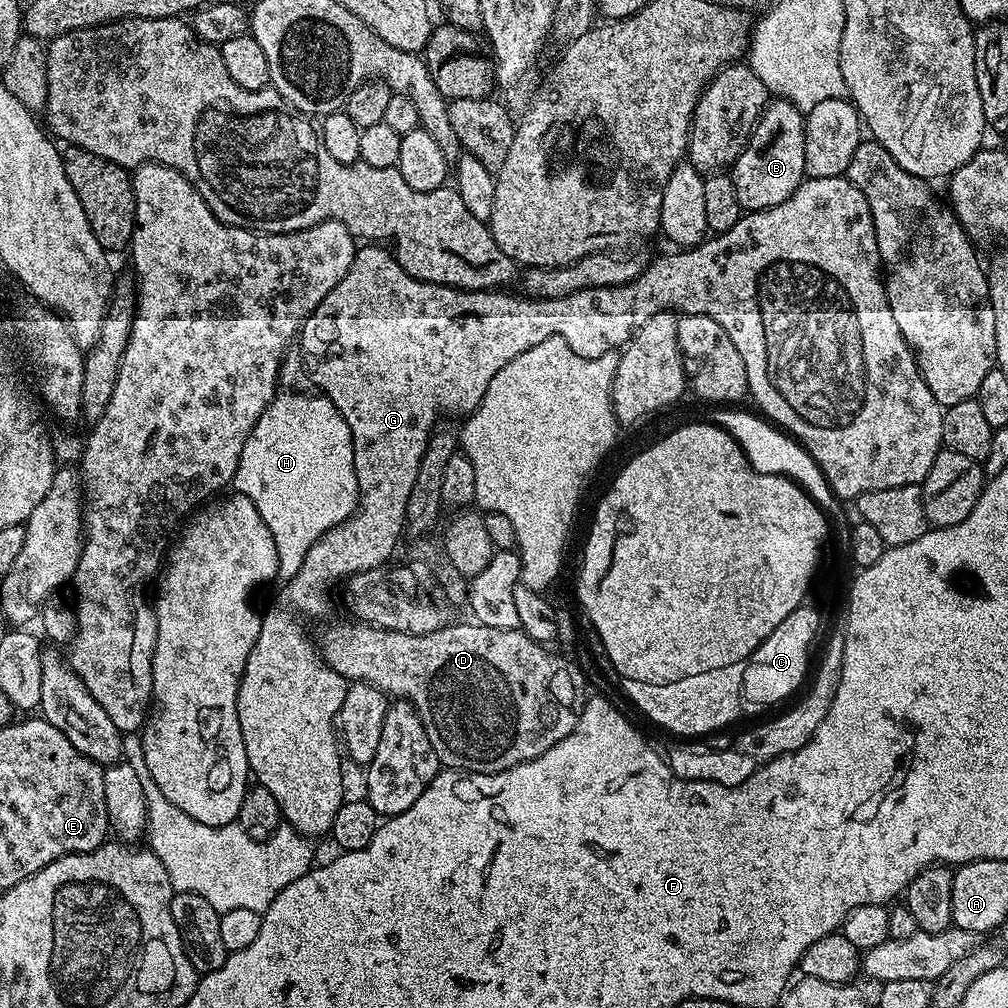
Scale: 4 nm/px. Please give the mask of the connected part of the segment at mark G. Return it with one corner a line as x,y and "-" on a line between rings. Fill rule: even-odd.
847,175
835,176
834,178
814,178
807,177
800,183
798,190
794,190
794,194
790,194
790,198
786,198
786,202
778,202
778,206
770,206
766,210
758,210
757,212
748,212
741,215
740,220
734,226
730,226
730,230
713,235
711,238
705,239
699,246
688,246
683,250
676,250
673,256
660,256
652,265
645,267
640,275
634,277
628,284
623,284
617,288
591,288
590,290
578,290
574,294
566,294
566,298
550,298
549,300
537,300
529,298
523,294
511,296
508,290
485,290
483,292
470,292
463,288
454,288
446,284
431,284
425,280
421,280
419,275
413,274
409,269
400,265
397,257
391,252
388,253
387,247
381,246
376,242
368,242
363,246
357,247
356,257
354,262
350,262
350,270
346,270
346,278
342,278
342,282
338,282
338,286
334,286
334,290
330,290
330,294
326,294
326,298
322,298
322,302
318,307
304,319
304,325
300,327
298,333
298,344
300,340
300,352
304,355
304,364
308,367
308,376
317,384
319,391
327,396
328,401
335,406
338,414
342,414
342,418
346,422
346,426
350,426
350,434
352,435
352,445
354,446
354,474
358,482
358,490
360,491
360,503
356,505
355,512
349,520
342,521
338,526
334,526
326,534
322,534
322,538
318,538
318,542
314,542
314,546
310,546
310,550
306,554
306,558
302,560
302,566
298,566
298,570
291,573
287,577
288,580
284,584
284,604
292,612
313,612
316,616
324,616
328,612
328,591
332,588
332,583
335,580
344,582
348,577
358,574
360,571
368,571
371,568
378,568
381,565
387,565
393,558
392,551
400,544
400,535
405,535
406,527
405,520
407,518
406,504
409,501
410,490
413,489
414,482
417,481
419,472
419,463
422,462
422,456
426,452
427,442
431,437
432,431
436,428
439,417
443,412
449,412
452,416
460,416
459,418
467,418
471,416
475,408
482,402
482,398
486,394
486,386
490,386
490,378
494,378
494,374
498,374
498,370
502,370
502,366
506,366
506,362
512,362
514,358
518,358
518,354
522,354
526,350
530,350
530,346
538,346
538,342
546,342
546,338
554,338
561,336
562,339
570,346
570,350
574,350
574,354
578,354
587,360
594,358
602,358
602,354
607,352
616,352
623,349
624,345
636,335
636,332
643,324
646,323
654,314
659,312
666,312
675,310
680,314
687,314
689,316
709,316
714,318
714,322
718,322
718,326
722,326
722,330
726,330
726,334
730,334
730,342
734,342
734,347
738,349
738,354
742,354
742,362
746,362
746,378
748,379
748,396
757,404
759,411
772,424
779,426
784,432
791,434
796,438
807,450
814,462
821,468
822,474
825,475
826,482
832,487
833,494
844,502
855,501
857,496
873,492
874,490
890,490
894,486
906,486
907,484
923,485
926,474
930,474
930,466
934,466
934,458
942,450
944,439
942,438
942,422
944,421
944,409
940,407
940,403
934,398
934,394
930,394
930,386
926,386
926,382
920,373
920,367
916,364
916,357
912,355
911,348
904,343
904,335
902,330
898,330
898,322
894,322
894,310
890,310
890,302
888,301
888,289
885,281
882,279
882,265
880,263
880,251
878,250
878,242
874,234
874,222
870,214
870,206
866,202
866,194
862,194
862,190
858,190
858,186
854,186
848,181

